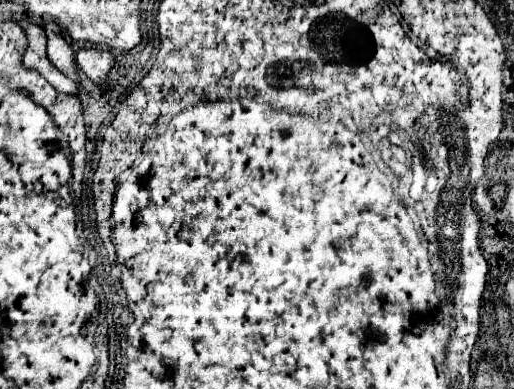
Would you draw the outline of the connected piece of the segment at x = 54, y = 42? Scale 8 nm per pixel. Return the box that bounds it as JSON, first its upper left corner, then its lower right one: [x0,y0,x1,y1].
[43,23,77,79]

